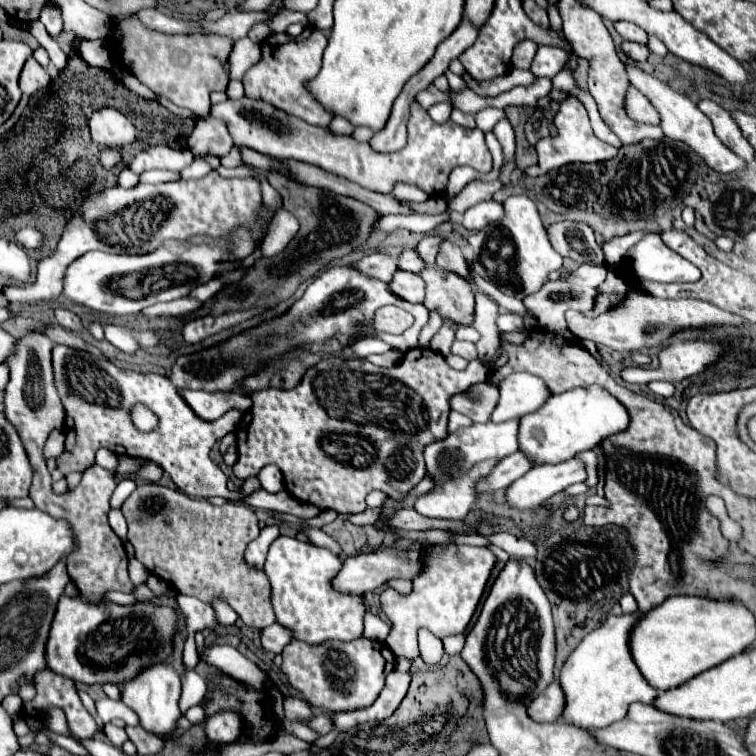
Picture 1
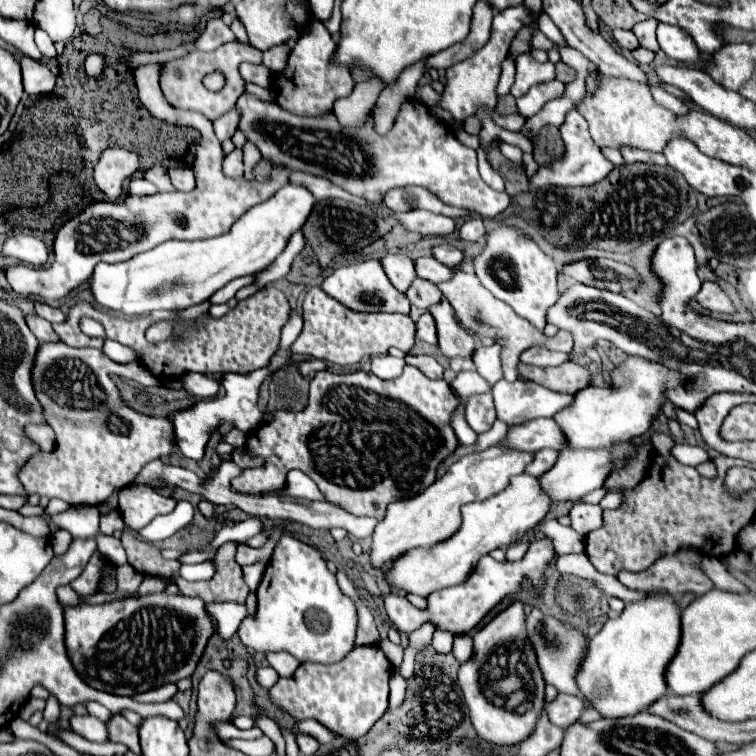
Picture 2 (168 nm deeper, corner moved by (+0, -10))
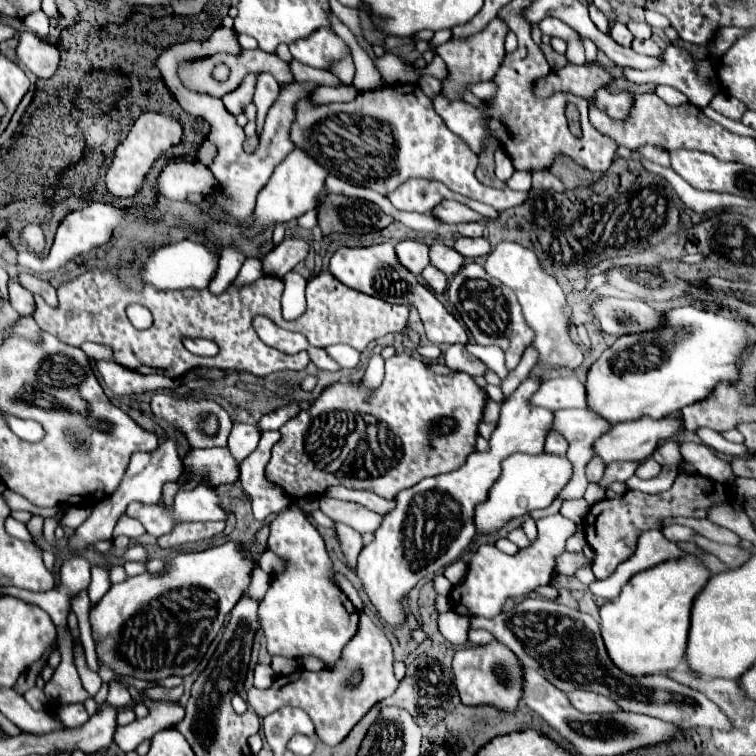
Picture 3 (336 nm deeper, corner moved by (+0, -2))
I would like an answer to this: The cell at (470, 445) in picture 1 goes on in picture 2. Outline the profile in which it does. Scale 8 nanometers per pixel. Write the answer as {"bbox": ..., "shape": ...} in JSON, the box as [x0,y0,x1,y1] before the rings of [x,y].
{"bbox":[507,418,567,452],"shape":[[[537,418],[519,426],[511,426],[507,432],[507,444],[527,452],[537,452],[541,448],[565,450],[567,436],[553,418]]]}

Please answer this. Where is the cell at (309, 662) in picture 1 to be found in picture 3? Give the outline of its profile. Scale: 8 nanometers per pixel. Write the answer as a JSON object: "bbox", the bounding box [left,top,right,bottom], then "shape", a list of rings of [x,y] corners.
{"bbox":[247,573,399,746],"shape":[[[337,573],[336,576],[341,590],[359,612],[359,630],[345,646],[341,658],[331,668],[323,668],[319,672],[309,672],[299,668],[293,674],[277,676],[275,682],[265,690],[251,688],[247,692],[247,704],[261,718],[283,706],[305,710],[315,724],[319,740],[323,740],[329,746],[337,746],[339,742],[343,742],[345,736],[353,730],[353,726],[377,702],[389,698],[399,684],[393,674],[393,646],[387,634],[379,626],[375,626],[371,618],[363,612],[363,601],[350,581],[341,573]]]}

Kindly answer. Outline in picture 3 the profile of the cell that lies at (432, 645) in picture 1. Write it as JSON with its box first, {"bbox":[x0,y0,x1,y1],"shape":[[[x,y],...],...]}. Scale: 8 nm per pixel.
{"bbox":[437,610,469,646],"shape":[[[449,610],[445,614],[439,614],[437,620],[439,632],[457,646],[465,646],[467,644],[467,630],[469,630],[469,616],[459,616],[457,612]]]}

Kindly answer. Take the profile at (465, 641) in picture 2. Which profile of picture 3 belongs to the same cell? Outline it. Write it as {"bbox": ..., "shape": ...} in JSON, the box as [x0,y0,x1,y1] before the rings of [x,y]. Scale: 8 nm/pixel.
{"bbox":[469,630,493,644],"shape":[[[469,630],[469,644],[487,644],[493,640],[493,634],[487,630]]]}

